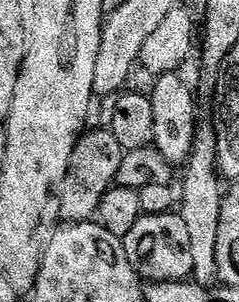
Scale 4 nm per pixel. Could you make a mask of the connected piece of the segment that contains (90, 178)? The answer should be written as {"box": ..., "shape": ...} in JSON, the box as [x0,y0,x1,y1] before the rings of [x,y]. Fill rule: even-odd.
{"box":[58,128,123,223],"shape":[[[109,128],[102,130],[87,129],[79,137],[72,152],[72,160],[68,164],[68,172],[64,176],[64,184],[58,187],[60,196],[60,215],[67,223],[89,222],[97,215],[100,200],[118,181],[123,149],[120,140],[116,140]]]}

